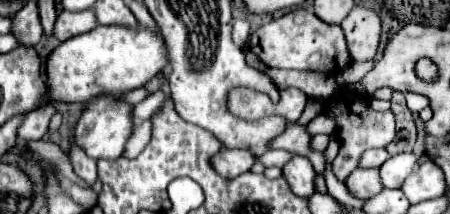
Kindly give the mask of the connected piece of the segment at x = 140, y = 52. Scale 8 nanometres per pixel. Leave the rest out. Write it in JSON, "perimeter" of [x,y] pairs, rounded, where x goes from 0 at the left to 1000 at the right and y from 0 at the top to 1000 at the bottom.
{"perimeter":[[[213,121],[209,140],[138,196],[107,252],[102,280],[102,439],[84,477],[84,505],[129,477],[196,486],[222,439],[276,439],[298,411],[316,411],[351,336],[369,318],[364,187],[356,159],[329,131],[276,131],[276,121]]]}

